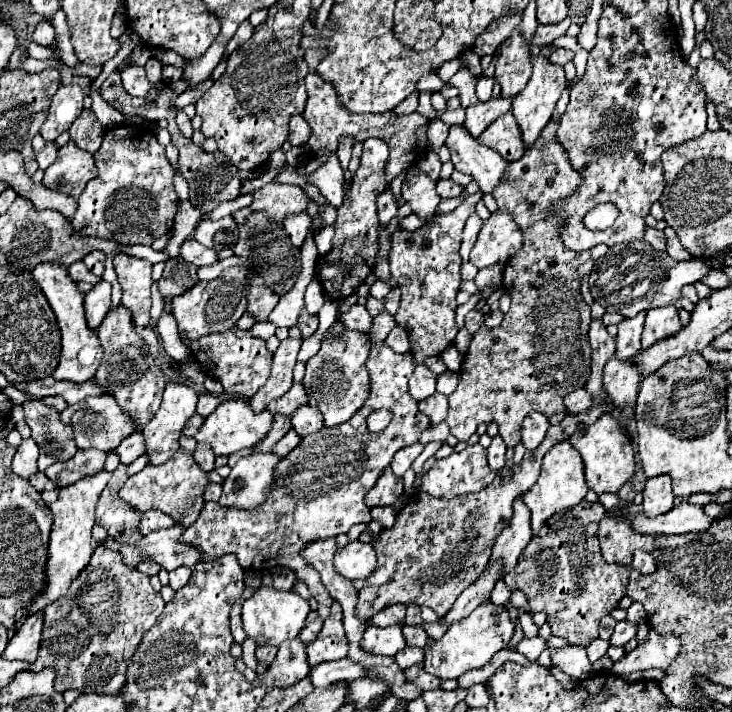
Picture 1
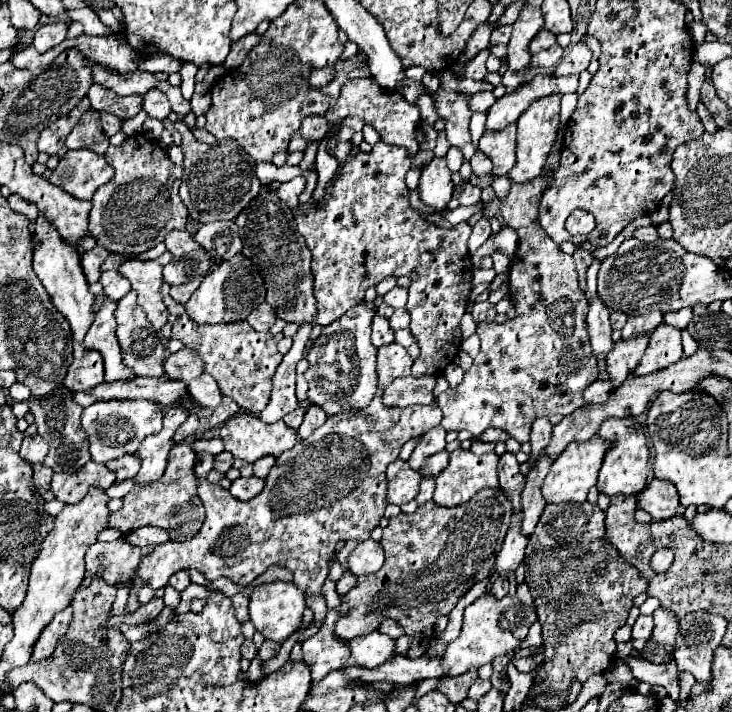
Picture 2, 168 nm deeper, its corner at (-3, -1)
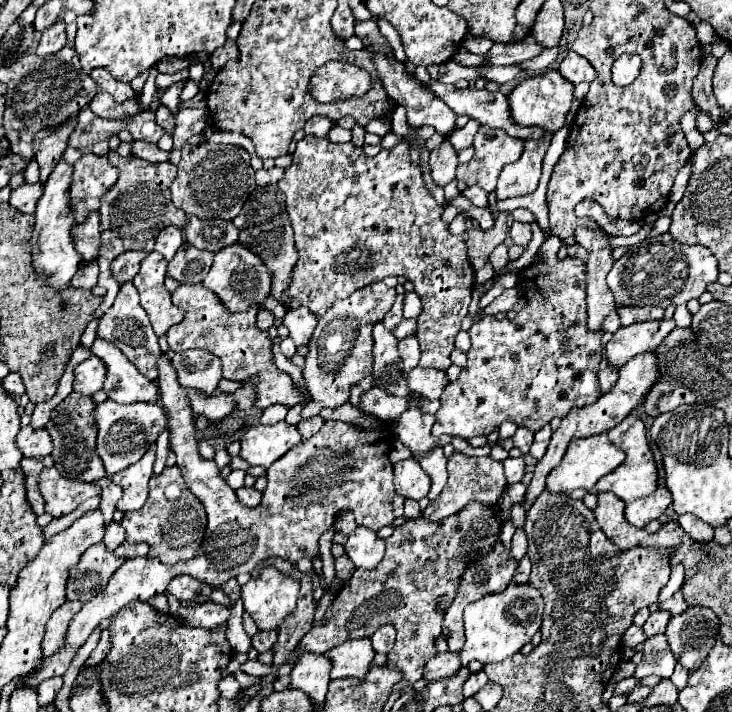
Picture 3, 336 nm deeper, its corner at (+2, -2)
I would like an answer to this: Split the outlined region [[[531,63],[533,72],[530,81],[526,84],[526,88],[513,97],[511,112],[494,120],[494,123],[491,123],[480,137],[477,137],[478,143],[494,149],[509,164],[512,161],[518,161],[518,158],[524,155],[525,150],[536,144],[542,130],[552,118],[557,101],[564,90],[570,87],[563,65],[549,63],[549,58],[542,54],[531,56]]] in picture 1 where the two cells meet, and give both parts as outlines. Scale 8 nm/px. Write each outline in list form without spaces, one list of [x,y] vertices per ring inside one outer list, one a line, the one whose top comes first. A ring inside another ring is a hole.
[[[542,54],[531,56],[531,63],[533,72],[530,81],[526,84],[526,88],[513,97],[511,105],[511,112],[516,118],[518,128],[520,128],[525,150],[536,144],[542,130],[552,118],[557,101],[559,101],[564,90],[570,87],[569,81],[565,77],[563,65],[549,63],[549,58]]]
[[[512,112],[494,120],[477,140],[481,145],[494,149],[509,164],[518,161],[525,152],[520,128]]]

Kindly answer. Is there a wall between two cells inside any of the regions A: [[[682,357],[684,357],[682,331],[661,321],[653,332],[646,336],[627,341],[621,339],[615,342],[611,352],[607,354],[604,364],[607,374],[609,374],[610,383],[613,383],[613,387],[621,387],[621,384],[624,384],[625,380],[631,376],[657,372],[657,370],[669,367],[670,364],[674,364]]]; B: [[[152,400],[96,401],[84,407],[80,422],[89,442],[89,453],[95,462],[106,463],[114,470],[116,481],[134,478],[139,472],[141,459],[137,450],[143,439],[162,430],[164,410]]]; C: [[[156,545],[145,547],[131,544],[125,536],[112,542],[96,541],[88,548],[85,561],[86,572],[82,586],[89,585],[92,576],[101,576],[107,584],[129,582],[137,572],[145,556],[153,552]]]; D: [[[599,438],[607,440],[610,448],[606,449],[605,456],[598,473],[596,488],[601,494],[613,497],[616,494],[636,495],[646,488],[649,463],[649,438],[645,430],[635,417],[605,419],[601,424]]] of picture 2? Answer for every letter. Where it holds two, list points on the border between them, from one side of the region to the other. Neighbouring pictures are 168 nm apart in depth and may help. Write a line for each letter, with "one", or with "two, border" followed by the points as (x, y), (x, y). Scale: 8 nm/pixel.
A: two, border (650, 334), (642, 357), (633, 372), (634, 375)
B: two, border (136, 453), (124, 453), (105, 462)
C: one
D: one

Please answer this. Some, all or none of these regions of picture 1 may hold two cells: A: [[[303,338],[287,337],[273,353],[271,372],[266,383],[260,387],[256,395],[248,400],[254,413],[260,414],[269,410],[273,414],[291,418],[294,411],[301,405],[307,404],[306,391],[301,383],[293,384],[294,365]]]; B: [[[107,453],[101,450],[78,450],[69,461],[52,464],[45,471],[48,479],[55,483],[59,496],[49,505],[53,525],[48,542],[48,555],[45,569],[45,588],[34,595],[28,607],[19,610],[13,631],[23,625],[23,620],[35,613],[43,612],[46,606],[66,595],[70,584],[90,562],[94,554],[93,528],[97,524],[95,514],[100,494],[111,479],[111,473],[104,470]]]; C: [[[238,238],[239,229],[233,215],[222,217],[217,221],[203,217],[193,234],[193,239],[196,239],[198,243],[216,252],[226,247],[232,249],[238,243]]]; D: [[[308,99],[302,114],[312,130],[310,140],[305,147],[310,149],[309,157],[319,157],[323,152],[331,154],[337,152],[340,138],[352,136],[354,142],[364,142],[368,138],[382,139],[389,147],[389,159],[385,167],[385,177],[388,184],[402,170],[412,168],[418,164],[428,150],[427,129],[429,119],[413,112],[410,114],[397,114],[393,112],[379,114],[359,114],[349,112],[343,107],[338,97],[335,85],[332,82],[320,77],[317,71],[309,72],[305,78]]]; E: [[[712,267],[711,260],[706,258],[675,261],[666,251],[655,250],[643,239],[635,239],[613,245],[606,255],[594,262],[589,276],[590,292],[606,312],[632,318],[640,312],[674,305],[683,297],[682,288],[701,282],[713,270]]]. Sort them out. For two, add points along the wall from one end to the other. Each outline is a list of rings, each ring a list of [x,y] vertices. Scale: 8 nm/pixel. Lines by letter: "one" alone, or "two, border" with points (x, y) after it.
A: two, border (293, 384), (284, 394), (268, 406), (269, 409)
B: two, border (103, 470), (84, 476), (72, 484), (63, 486), (59, 490)
C: one
D: one
E: one

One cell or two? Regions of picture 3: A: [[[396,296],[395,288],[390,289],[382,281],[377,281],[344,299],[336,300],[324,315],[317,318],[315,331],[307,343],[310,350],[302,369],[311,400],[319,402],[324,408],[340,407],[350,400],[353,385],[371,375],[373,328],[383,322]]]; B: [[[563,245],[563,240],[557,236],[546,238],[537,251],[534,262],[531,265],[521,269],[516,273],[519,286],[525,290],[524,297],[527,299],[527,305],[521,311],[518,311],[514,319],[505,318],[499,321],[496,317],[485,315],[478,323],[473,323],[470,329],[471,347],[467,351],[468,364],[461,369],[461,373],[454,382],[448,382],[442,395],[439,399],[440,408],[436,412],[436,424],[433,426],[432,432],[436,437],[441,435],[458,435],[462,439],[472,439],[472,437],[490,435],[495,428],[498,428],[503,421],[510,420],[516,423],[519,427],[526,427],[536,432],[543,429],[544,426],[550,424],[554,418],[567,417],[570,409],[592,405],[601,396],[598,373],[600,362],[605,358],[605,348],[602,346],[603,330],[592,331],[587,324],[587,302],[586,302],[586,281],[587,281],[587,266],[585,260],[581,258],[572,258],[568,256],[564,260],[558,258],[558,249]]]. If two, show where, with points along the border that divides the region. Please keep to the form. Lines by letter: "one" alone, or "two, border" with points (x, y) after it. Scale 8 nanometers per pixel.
A: one
B: one

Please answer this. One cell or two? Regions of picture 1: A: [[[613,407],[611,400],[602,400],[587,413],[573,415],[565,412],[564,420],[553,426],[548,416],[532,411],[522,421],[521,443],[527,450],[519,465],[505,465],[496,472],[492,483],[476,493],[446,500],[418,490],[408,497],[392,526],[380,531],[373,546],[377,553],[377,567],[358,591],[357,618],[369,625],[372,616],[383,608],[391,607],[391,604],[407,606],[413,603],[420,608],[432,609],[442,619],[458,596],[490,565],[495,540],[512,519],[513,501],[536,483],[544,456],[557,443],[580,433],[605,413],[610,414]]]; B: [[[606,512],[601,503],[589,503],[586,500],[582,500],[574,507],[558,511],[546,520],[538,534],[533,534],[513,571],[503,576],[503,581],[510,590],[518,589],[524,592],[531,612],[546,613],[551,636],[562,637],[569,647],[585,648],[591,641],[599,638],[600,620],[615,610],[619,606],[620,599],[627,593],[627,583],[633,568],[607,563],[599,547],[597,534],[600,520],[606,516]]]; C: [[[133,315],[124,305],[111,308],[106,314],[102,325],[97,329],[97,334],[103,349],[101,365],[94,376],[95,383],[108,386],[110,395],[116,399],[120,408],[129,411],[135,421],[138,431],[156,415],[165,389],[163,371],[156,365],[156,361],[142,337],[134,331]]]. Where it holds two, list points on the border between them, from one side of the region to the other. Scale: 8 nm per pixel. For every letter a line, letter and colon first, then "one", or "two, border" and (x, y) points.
A: two, border (551, 426), (541, 441), (534, 448), (527, 450)
B: one
C: one

